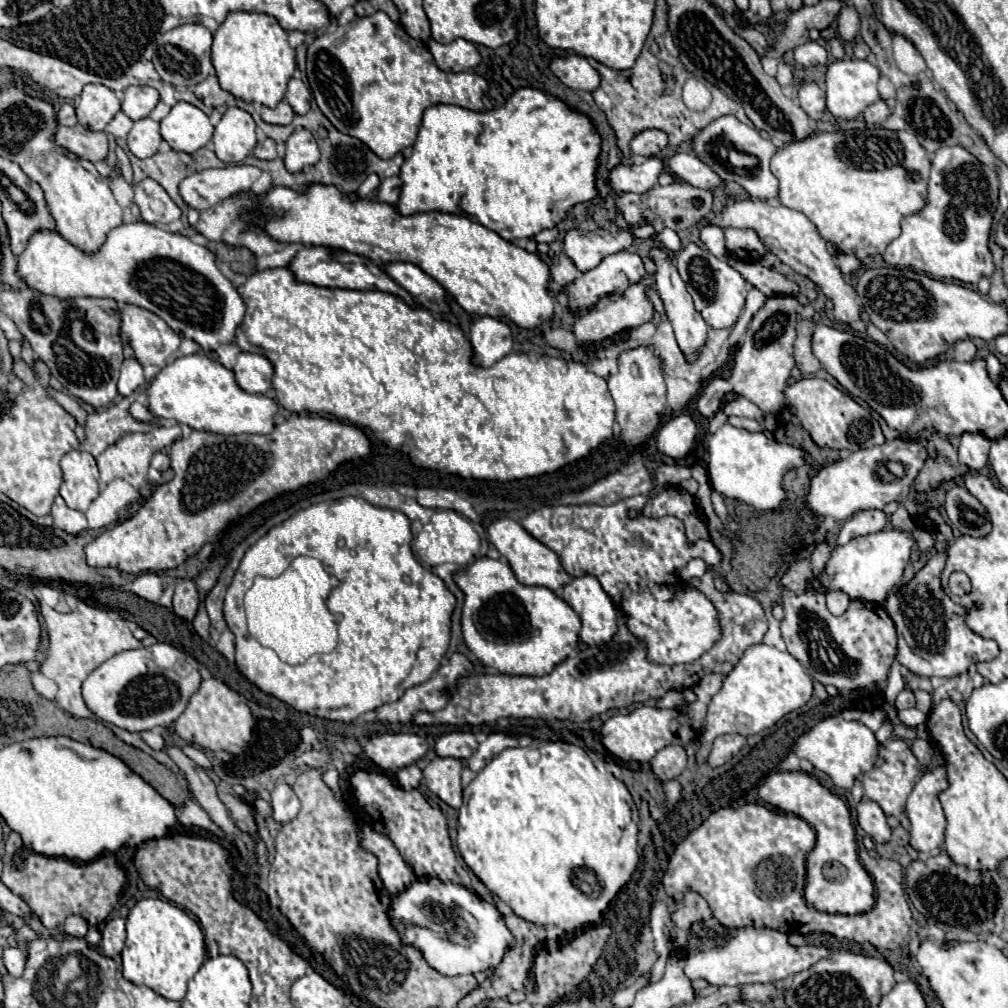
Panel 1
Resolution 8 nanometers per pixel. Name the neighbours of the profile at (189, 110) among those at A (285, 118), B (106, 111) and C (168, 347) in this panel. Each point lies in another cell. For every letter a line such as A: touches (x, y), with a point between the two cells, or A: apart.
A: apart
B: apart
C: apart

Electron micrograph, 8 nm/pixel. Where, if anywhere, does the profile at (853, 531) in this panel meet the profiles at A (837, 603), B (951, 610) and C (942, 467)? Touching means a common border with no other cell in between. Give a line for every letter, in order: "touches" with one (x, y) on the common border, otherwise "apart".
A: apart
B: apart
C: apart

